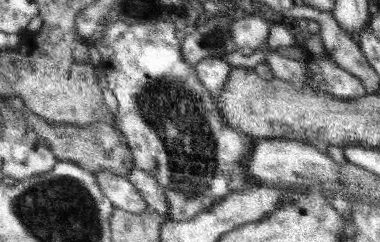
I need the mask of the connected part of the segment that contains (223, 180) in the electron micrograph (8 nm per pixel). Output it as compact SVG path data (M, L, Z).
M111 20L110 23L108 21L108 25L106 23L104 27L101 29L101 31L93 38L92 43L94 47L98 49L101 55L100 65L103 68L104 73L106 74L106 82L108 82L107 89L110 89L110 91L112 91L112 93L116 97L116 101L118 102L118 111L116 111L116 124L115 125L116 125L116 128L120 128L120 130L124 133L125 140L128 143L128 148L130 148L130 152L132 152L132 156L134 157L133 162L134 162L135 167L138 169L141 169L142 171L149 172L149 174L153 175L154 179L157 179L157 182L160 183L161 186L165 188L165 192L166 192L166 195L168 196L168 202L170 205L170 220L176 221L176 222L184 222L186 220L192 220L194 216L198 216L198 214L200 214L200 212L202 211L210 210L210 208L212 208L215 205L215 203L218 203L219 201L223 201L223 199L225 199L228 195L235 193L235 191L240 191L241 189L245 189L245 187L247 187L249 183L252 182L254 186L256 186L256 184L258 183L254 183L254 181L251 181L251 179L249 178L249 175L247 174L247 171L245 170L245 167L247 167L247 163L245 162L247 161L246 156L248 156L248 154L252 152L252 146L254 146L254 140L253 140L254 138L246 137L243 131L240 131L238 128L234 128L229 123L227 124L227 123L224 123L224 121L222 121L222 116L220 115L220 111L218 111L218 107L216 107L216 103L214 103L214 95L211 94L210 91L208 91L208 89L206 89L206 87L202 85L202 82L200 81L200 79L198 79L198 75L196 75L195 66L188 63L183 53L180 53L180 41L178 41L178 38L179 37L176 37L176 29L174 29L174 22L160 21L156 23L128 25L127 23L124 23L123 21L120 21L120 20L116 20L116 21Z

